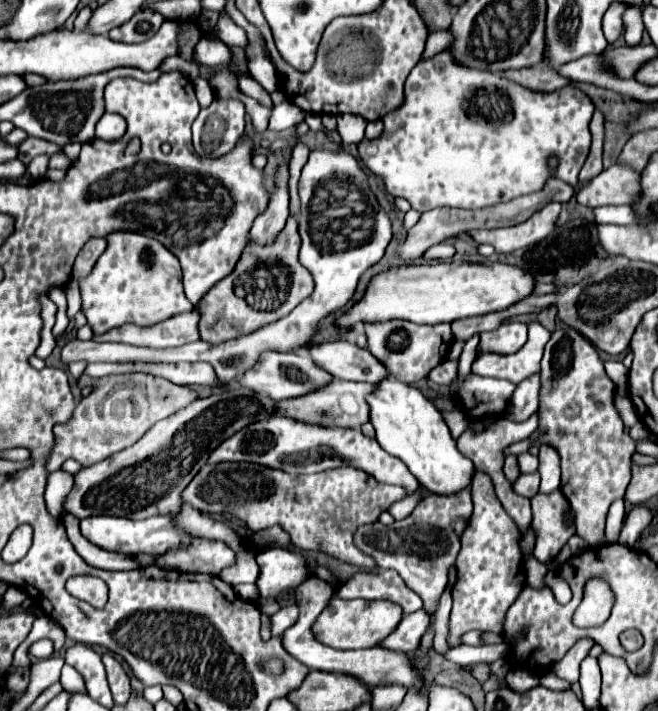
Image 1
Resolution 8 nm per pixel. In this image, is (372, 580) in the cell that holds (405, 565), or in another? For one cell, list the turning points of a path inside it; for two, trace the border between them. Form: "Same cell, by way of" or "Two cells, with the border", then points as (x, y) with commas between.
Two cells, with the border (377, 568), (398, 572), (404, 583), (422, 598), (423, 608)

